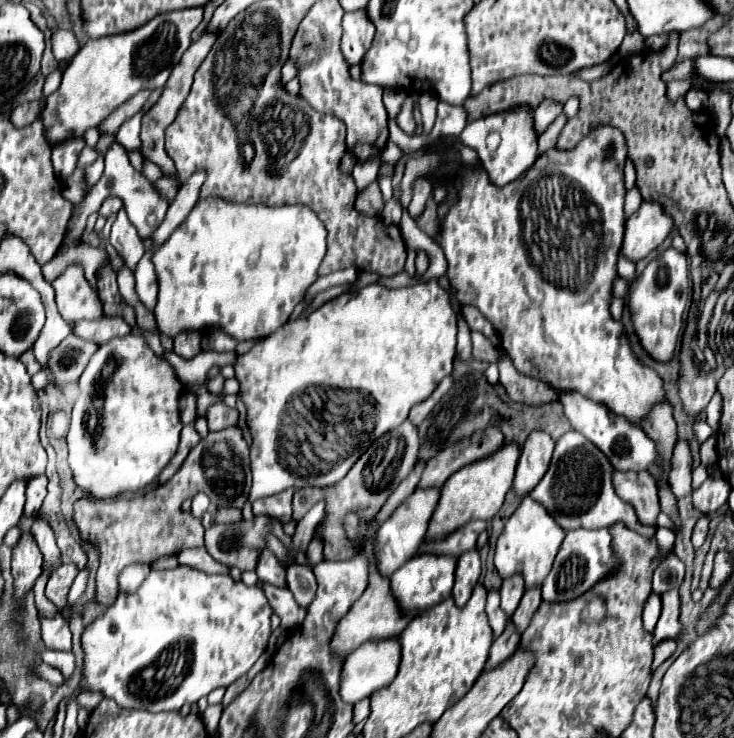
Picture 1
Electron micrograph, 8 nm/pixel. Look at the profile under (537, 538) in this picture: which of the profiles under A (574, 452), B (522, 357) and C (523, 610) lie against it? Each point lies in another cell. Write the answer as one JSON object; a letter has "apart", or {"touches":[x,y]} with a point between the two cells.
{"A":{"touches":[548,512]},"B":"apart","C":{"touches":[532,587]}}

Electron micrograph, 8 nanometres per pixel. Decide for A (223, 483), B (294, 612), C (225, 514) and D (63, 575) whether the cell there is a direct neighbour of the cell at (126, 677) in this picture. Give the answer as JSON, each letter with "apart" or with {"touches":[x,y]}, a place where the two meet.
{"A":{"touches":[114,600]},"B":{"touches":[271,607]},"C":"apart","D":"apart"}

